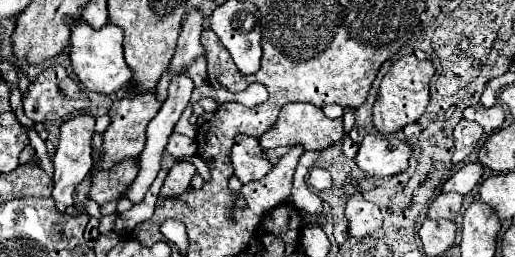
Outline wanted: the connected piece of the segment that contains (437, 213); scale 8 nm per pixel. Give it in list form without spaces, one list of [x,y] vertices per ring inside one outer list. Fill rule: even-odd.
[[[441,193],[429,207],[427,215],[431,219],[451,219],[455,221],[459,209],[461,209],[463,197],[459,193]]]

